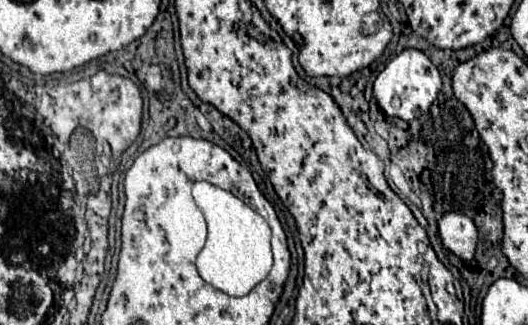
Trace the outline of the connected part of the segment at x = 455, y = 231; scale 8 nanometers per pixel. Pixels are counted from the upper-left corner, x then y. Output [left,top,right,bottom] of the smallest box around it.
[438,213,478,261]

